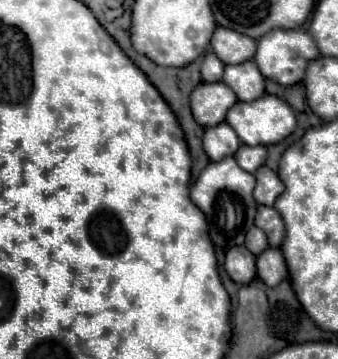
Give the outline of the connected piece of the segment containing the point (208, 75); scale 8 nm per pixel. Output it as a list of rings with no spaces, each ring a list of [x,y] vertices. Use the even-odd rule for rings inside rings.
[[[207,52],[203,58],[203,64],[201,64],[203,82],[219,82],[223,76],[223,68],[225,68],[225,64],[213,52]]]

